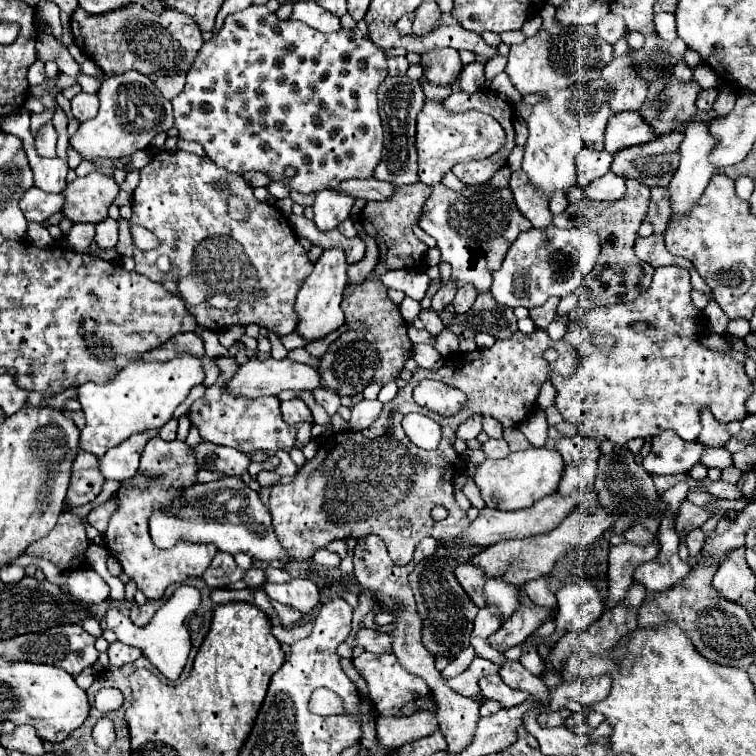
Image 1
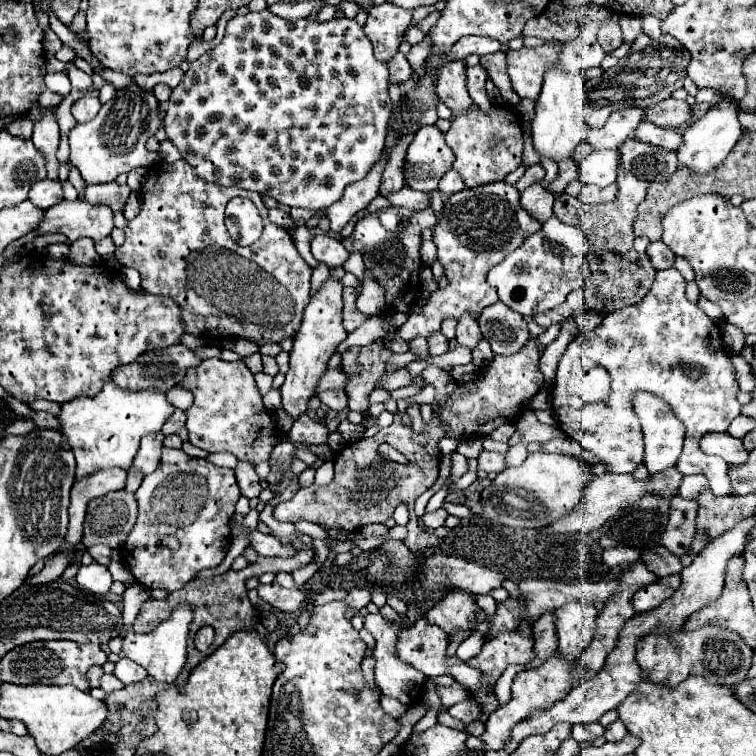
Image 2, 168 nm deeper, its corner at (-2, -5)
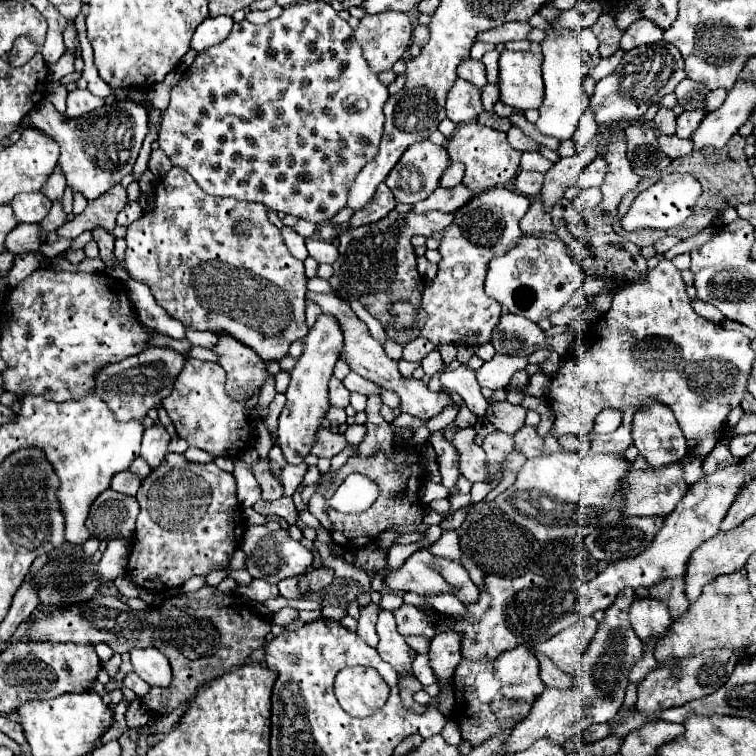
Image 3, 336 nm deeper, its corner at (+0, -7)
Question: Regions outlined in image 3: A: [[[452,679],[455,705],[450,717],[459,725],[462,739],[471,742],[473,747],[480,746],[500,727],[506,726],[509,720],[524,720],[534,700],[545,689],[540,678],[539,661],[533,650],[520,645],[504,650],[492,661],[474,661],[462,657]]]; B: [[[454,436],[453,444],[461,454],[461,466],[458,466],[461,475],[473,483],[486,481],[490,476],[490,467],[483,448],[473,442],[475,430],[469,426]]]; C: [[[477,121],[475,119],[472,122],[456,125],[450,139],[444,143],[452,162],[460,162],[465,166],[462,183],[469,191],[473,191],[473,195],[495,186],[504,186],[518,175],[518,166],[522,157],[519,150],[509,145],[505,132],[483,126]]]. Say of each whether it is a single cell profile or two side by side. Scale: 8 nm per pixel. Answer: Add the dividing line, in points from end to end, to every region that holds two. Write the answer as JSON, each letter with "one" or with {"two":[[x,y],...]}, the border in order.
{"A":"one","B":"one","C":"one"}

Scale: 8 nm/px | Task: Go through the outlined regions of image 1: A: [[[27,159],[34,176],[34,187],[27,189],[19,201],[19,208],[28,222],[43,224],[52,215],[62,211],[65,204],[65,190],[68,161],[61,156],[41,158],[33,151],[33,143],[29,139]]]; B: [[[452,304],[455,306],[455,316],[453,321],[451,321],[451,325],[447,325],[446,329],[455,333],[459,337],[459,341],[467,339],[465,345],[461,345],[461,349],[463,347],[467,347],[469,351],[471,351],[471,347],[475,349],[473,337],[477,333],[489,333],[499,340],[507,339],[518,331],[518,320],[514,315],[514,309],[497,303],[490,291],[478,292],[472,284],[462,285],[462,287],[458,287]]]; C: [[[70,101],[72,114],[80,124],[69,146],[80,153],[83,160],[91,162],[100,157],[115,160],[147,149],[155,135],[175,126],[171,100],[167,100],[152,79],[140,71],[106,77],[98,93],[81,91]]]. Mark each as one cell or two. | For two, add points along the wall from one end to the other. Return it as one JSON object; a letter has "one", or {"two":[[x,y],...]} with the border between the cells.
{"A":{"two":[[34,186],[47,192],[62,193]]},"B":{"two":[[478,292],[466,311],[455,312]]},"C":{"two":[[96,94],[99,103],[96,114],[80,123]]}}

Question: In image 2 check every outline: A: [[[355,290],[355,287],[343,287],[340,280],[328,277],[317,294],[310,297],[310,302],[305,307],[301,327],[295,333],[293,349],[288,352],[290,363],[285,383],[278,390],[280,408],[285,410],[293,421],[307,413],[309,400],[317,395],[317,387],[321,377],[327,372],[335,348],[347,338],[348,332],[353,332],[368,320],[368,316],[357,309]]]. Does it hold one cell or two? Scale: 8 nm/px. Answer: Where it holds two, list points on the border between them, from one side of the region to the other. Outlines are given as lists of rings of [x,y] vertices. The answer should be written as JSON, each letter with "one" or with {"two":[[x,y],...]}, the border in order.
{"A":{"two":[[344,287],[341,291],[341,318],[344,328],[348,331]]}}

